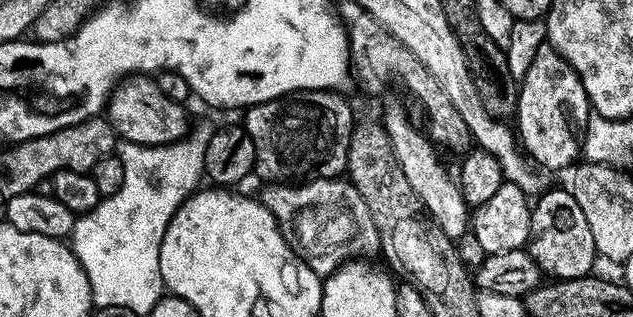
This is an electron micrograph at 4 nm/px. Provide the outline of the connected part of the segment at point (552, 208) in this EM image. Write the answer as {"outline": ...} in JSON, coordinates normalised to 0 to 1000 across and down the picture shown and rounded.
{"outline":[[[897,590],[874,593],[869,606],[859,606],[847,621],[850,631],[845,631],[839,656],[833,792],[855,842],[856,861],[874,883],[907,883],[932,868],[938,855],[937,830],[945,830],[946,811],[940,748],[934,741],[934,710],[921,678],[915,637],[908,637]]]}

